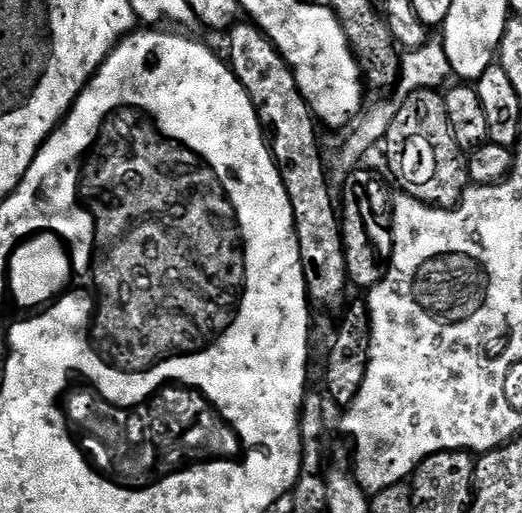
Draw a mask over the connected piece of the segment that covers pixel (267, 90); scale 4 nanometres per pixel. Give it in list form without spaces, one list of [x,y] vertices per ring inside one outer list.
[[[239,22],[230,29],[229,36],[231,36],[231,56],[229,55],[231,71],[245,86],[249,98],[259,109],[259,120],[263,124],[264,133],[269,137],[271,152],[275,155],[275,162],[282,171],[285,190],[291,199],[295,215],[295,233],[299,239],[299,253],[307,283],[307,295],[318,307],[320,304],[323,308],[335,308],[339,303],[340,305],[344,303],[343,291],[349,288],[347,259],[343,253],[341,216],[337,211],[336,197],[335,200],[331,197],[331,188],[327,185],[327,168],[323,165],[322,154],[319,153],[319,136],[315,133],[317,121],[311,114],[311,105],[301,94],[295,81],[295,74],[284,62],[283,55],[259,27],[250,22]]]

